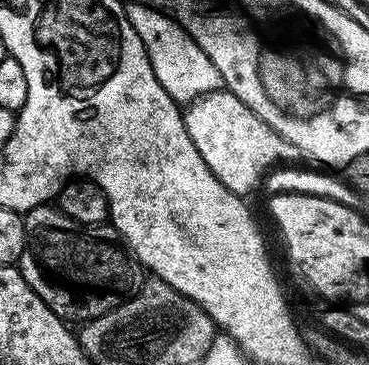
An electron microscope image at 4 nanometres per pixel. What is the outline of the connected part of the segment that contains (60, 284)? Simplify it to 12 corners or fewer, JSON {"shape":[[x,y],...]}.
{"shape":[[54,205],[24,218],[16,266],[67,324],[142,288],[112,225]]}

